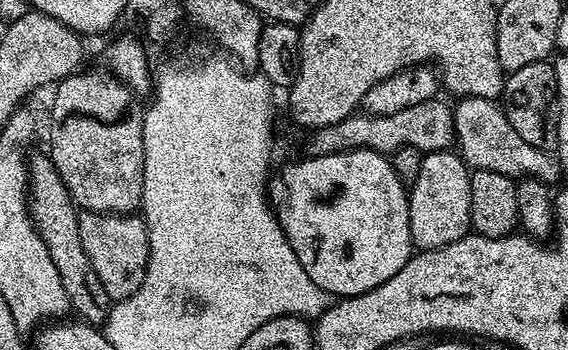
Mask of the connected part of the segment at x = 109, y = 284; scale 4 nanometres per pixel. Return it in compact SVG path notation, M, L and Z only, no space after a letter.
M80 211L79 229L81 246L85 246L85 254L89 254L89 266L93 266L97 278L101 278L108 301L133 295L141 282L145 282L145 270L149 266L149 234L142 215Z

